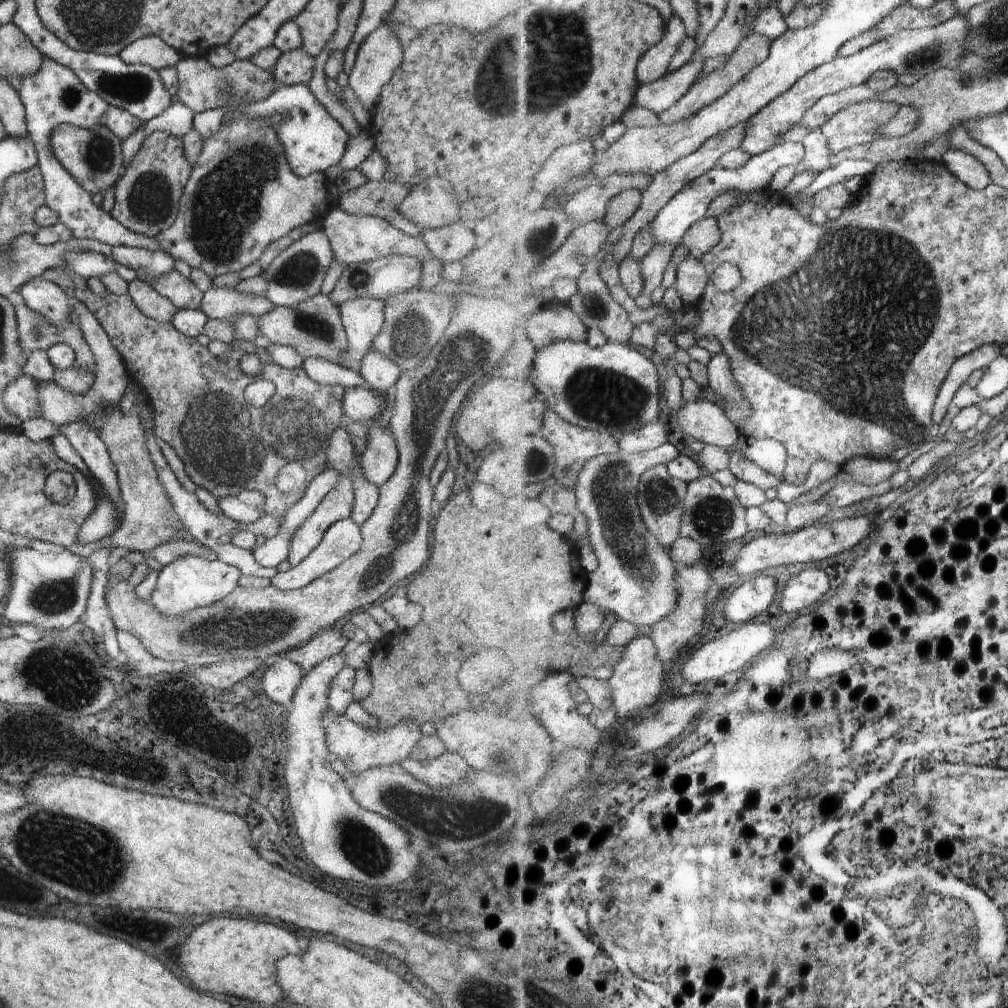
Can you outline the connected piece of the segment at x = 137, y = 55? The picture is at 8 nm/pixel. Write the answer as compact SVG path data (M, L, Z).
M154 35L136 39L117 55L124 64L142 64L157 71L166 67L174 68L183 59L180 52Z

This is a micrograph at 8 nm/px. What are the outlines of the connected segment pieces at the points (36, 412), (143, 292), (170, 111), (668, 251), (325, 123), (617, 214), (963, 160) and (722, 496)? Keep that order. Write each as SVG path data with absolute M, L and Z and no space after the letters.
M22 375L16 378L10 386L4 390L4 406L10 414L14 414L21 421L31 418L40 418L40 390L38 384L40 380L34 380L30 376Z
M136 278L128 283L128 293L138 310L162 323L170 323L174 315L179 311L168 298L158 294L146 282Z
M182 102L172 103L172 106L166 108L162 114L145 122L143 142L152 132L166 132L166 134L182 140L192 130L194 115L195 112Z
M657 244L642 262L642 270L644 270L644 278L646 278L646 292L636 300L638 306L650 309L654 304L654 290L663 285L666 271L674 260L674 252L678 246L668 246L668 244Z
M306 84L285 85L279 87L257 107L246 108L246 118L266 118L274 126L278 140L282 142L290 170L300 178L306 178L314 172L325 172L331 166L339 164L346 152L349 134L336 122L323 107Z
M626 190L620 196L616 196L610 206L608 206L608 214L604 221L606 226L611 230L618 227L624 228L641 209L644 202L644 191L641 190Z
M949 150L942 155L942 160L962 182L976 190L984 190L993 183L990 170L984 162L980 162L974 151L968 154L964 150Z
M704 473L700 480L689 483L681 536L694 538L704 548L709 548L714 544L740 540L750 530L748 508L742 504L735 487L722 486L710 473Z

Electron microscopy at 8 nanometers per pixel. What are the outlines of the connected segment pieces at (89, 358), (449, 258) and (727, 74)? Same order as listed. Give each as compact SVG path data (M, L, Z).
M10 294L5 297L14 306L14 314L16 314L16 322L18 322L18 344L24 352L46 351L55 344L66 343L74 350L73 367L78 370L84 368L96 376L99 365L94 362L94 354L86 344L82 330L73 323L74 315L71 317L70 324L64 324L64 328L56 328L54 324L48 324L48 320L42 314L36 314L22 304L20 294Z
M462 220L442 228L419 232L432 254L444 263L461 261L472 254L474 248L474 232Z
M754 32L752 35L748 35L746 40L740 44L740 48L732 54L732 60L730 60L724 68L720 68L718 72L710 74L708 78L698 81L698 84L695 84L692 87L692 90L690 90L690 92L688 92L688 94L686 94L686 96L682 98L674 108L659 113L664 125L670 126L670 124L678 124L678 122L682 122L682 120L688 120L690 116L700 114L708 104L712 104L712 102L720 100L720 98L726 96L736 84L740 84L740 82L742 82L742 80L744 80L754 68L758 68L758 66L770 56L772 48L772 38L768 38L768 36L764 36L764 34L760 32Z

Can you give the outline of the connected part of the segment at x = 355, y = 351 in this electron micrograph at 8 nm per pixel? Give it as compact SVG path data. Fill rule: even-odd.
M347 300L339 306L341 321L348 339L348 350L342 354L340 366L356 371L363 356L371 349L374 338L384 326L384 300Z

